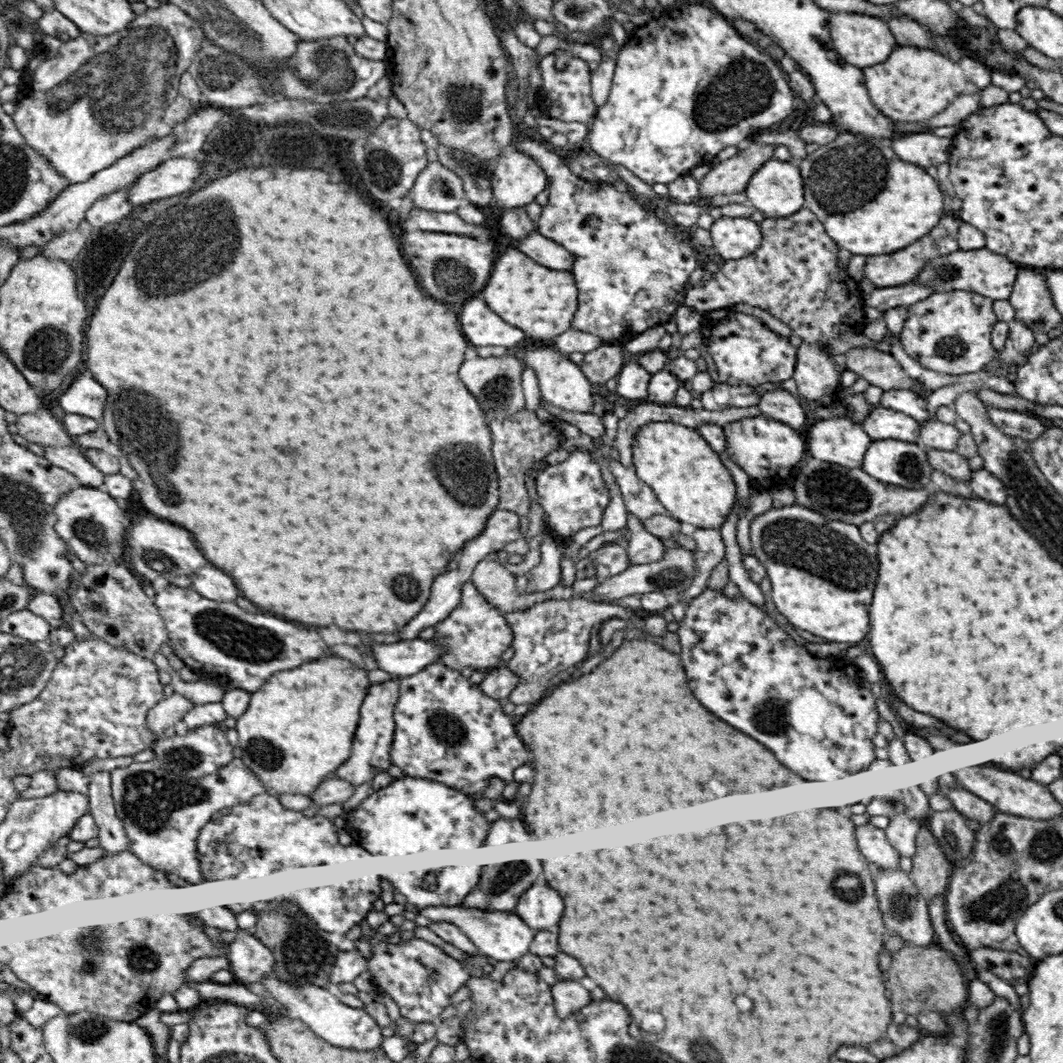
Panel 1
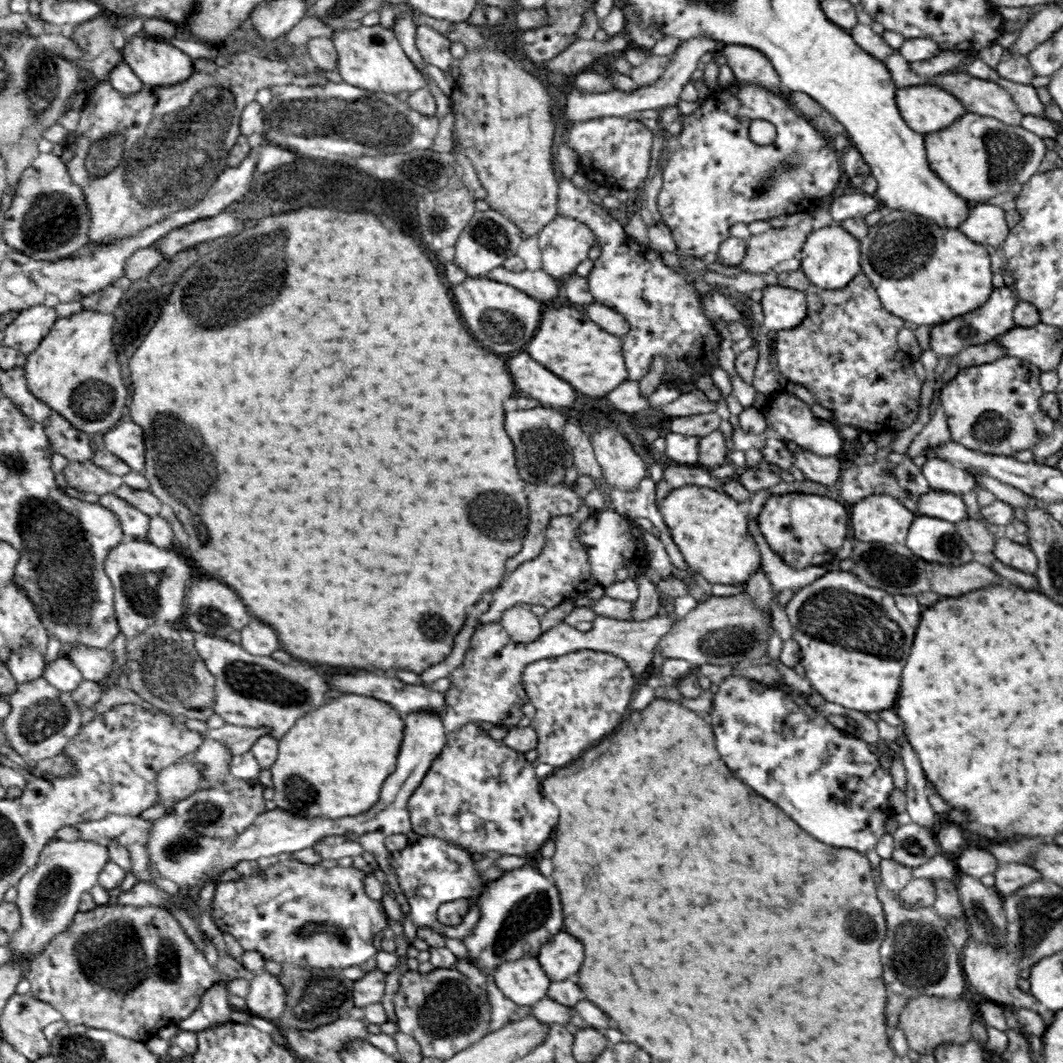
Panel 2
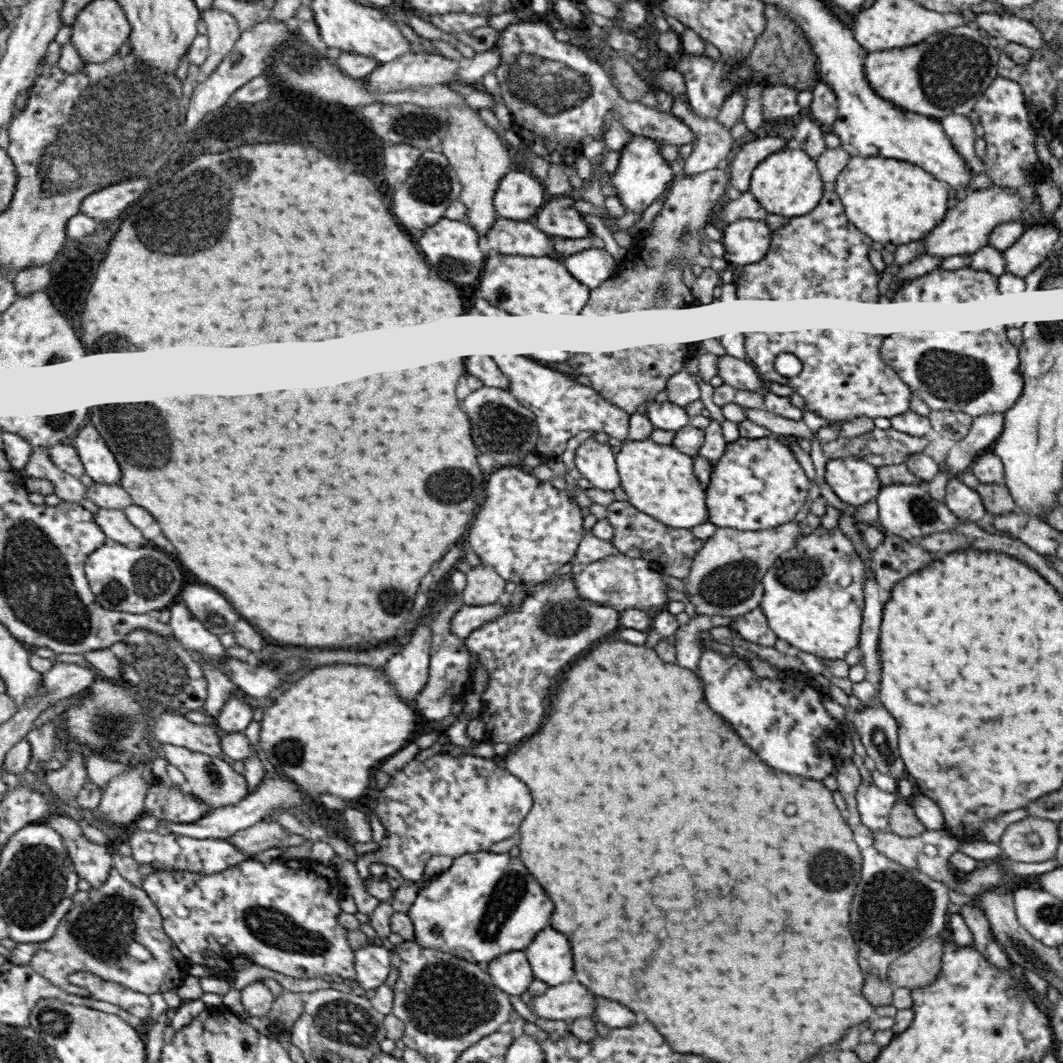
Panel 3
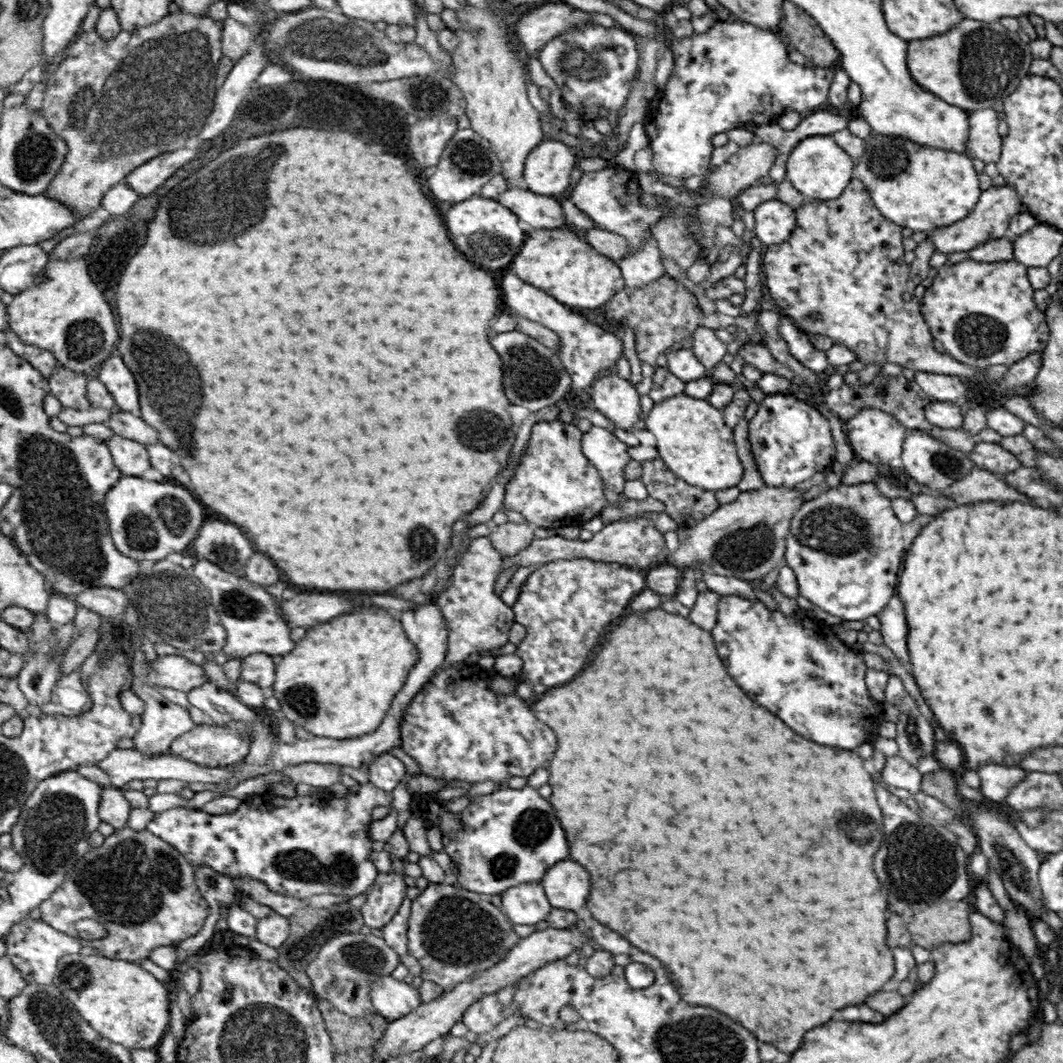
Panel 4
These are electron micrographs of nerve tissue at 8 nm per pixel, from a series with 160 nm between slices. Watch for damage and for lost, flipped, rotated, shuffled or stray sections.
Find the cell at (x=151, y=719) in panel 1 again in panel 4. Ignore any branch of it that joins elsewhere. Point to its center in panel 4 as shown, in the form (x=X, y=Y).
(x=164, y=722)

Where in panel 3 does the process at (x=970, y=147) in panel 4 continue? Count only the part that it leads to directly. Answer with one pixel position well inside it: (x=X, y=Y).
(x=959, y=129)

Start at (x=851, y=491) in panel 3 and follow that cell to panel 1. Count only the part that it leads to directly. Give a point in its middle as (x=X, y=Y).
(x=839, y=441)

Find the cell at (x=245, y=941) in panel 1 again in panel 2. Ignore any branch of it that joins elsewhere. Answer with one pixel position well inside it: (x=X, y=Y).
(x=267, y=999)

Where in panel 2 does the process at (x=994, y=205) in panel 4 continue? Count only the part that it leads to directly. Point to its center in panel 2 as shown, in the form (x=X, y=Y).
(x=994, y=318)

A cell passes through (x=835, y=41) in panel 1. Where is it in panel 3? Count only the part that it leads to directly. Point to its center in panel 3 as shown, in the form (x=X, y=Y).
(x=892, y=22)

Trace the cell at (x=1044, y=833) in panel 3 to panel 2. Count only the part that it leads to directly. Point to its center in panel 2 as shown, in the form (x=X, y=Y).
(x=1009, y=877)

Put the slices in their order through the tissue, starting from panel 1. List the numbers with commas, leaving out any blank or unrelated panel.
1, 2, 4, 3

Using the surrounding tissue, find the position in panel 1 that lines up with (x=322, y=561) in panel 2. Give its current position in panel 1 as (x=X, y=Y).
(x=286, y=521)

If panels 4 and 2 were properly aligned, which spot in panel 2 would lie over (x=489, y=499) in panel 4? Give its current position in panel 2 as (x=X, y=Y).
(x=496, y=581)

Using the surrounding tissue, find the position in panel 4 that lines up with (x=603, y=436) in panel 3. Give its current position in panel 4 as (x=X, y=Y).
(x=631, y=386)

